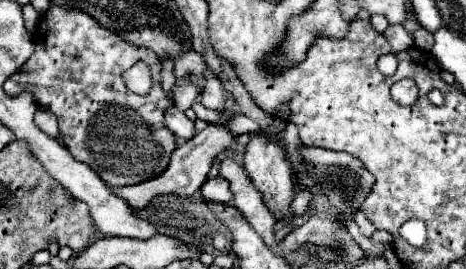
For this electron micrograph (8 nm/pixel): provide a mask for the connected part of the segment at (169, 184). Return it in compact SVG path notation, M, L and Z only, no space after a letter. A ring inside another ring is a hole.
M208 124L206 130L202 130L200 134L196 134L192 140L188 140L186 144L178 146L174 152L172 152L172 158L170 158L170 164L166 166L166 170L152 178L152 180L146 180L142 184L136 184L136 186L124 186L124 188L116 188L114 192L126 200L126 204L130 208L144 208L154 196L158 194L180 194L180 196L192 196L206 180L208 172L210 172L210 166L212 162L218 158L220 152L224 152L226 148L230 148L230 142L232 142L232 136L230 132L224 128L224 126L214 126L214 124Z

